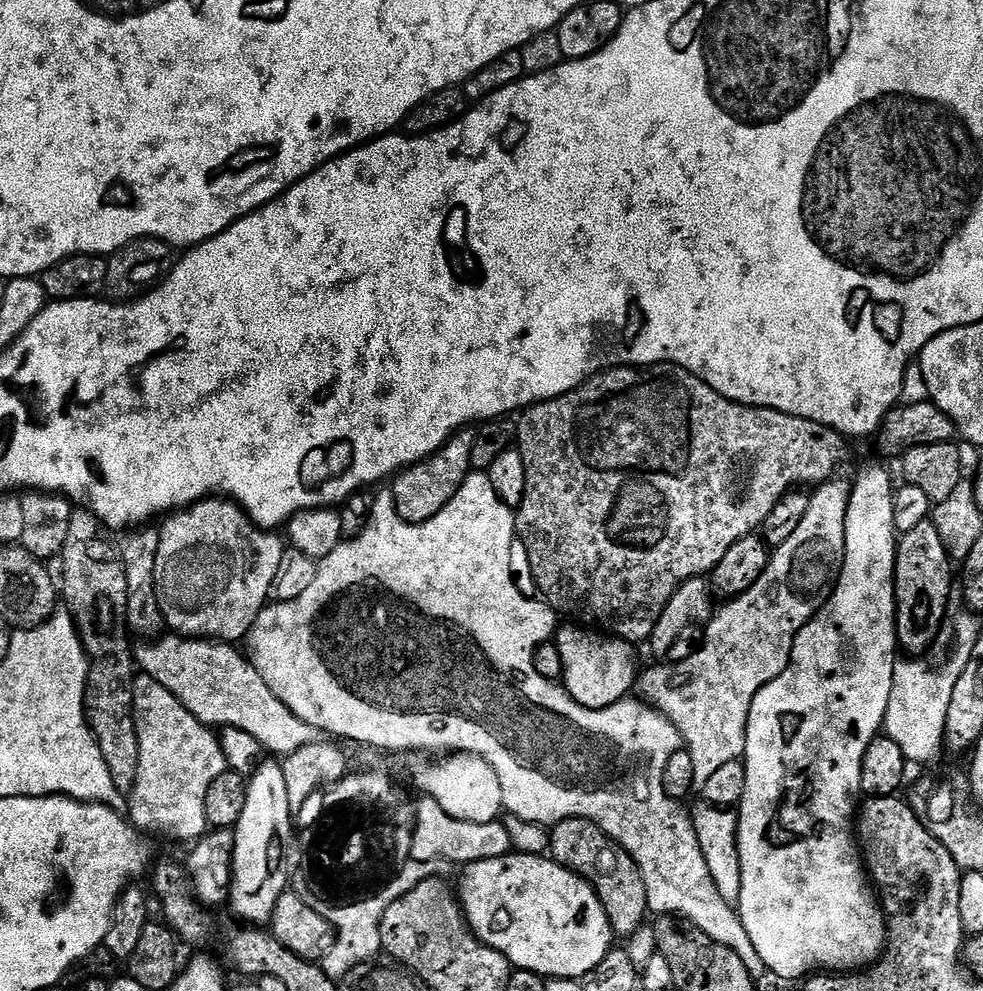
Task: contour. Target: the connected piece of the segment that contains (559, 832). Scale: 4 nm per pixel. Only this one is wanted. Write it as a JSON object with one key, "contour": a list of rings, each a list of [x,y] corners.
{"contour":[[[564,820],[555,825],[551,832],[551,859],[575,872],[595,890],[617,937],[634,935],[639,930],[644,915],[649,915],[650,909],[646,882],[642,878],[640,867],[632,861],[632,855],[615,840],[610,839],[600,829],[600,825],[593,824],[590,820]]]}

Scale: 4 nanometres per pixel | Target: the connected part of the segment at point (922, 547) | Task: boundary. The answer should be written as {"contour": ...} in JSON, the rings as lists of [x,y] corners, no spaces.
{"contour":[[[930,522],[922,523],[899,537],[896,549],[896,642],[901,653],[917,658],[925,655],[933,647],[937,634],[943,625],[947,613],[948,597],[954,585],[952,579],[953,565],[948,559],[948,551],[942,546],[942,538],[938,538],[938,530]]]}

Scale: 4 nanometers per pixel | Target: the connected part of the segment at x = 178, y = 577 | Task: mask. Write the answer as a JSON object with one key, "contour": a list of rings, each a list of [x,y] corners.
{"contour":[[[209,498],[207,500],[199,500],[197,504],[189,504],[187,508],[179,509],[167,517],[163,521],[164,525],[158,528],[160,541],[158,542],[158,550],[156,551],[156,561],[150,569],[152,576],[151,587],[156,594],[156,601],[160,607],[160,613],[164,616],[164,623],[173,633],[179,634],[181,637],[191,638],[207,638],[210,641],[223,642],[239,642],[244,636],[247,637],[251,633],[254,622],[258,618],[258,614],[263,611],[265,605],[269,603],[268,595],[270,594],[270,586],[274,583],[275,575],[278,574],[278,568],[281,565],[282,556],[286,549],[283,539],[276,537],[277,533],[272,530],[265,530],[245,514],[243,508],[239,504],[228,498]]]}

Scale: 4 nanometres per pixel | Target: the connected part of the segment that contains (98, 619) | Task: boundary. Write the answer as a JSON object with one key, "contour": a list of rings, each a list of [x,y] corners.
{"contour":[[[80,510],[73,513],[69,522],[68,536],[63,546],[60,555],[62,561],[62,578],[60,577],[60,596],[66,602],[65,609],[69,616],[75,622],[76,630],[80,635],[80,640],[83,642],[85,651],[88,653],[89,661],[89,687],[86,692],[86,718],[89,722],[89,727],[92,729],[93,736],[99,742],[99,749],[102,750],[102,756],[106,761],[107,769],[110,770],[110,776],[114,781],[120,793],[129,795],[132,791],[133,784],[137,778],[137,756],[138,744],[131,736],[124,736],[124,730],[118,726],[115,716],[110,712],[109,706],[104,703],[106,694],[110,693],[120,682],[127,681],[133,672],[134,659],[131,649],[112,642],[112,602],[108,594],[112,590],[112,586],[116,585],[118,580],[124,576],[124,568],[121,562],[116,558],[116,552],[113,546],[103,538],[101,527],[96,525],[95,517],[91,513]]]}

